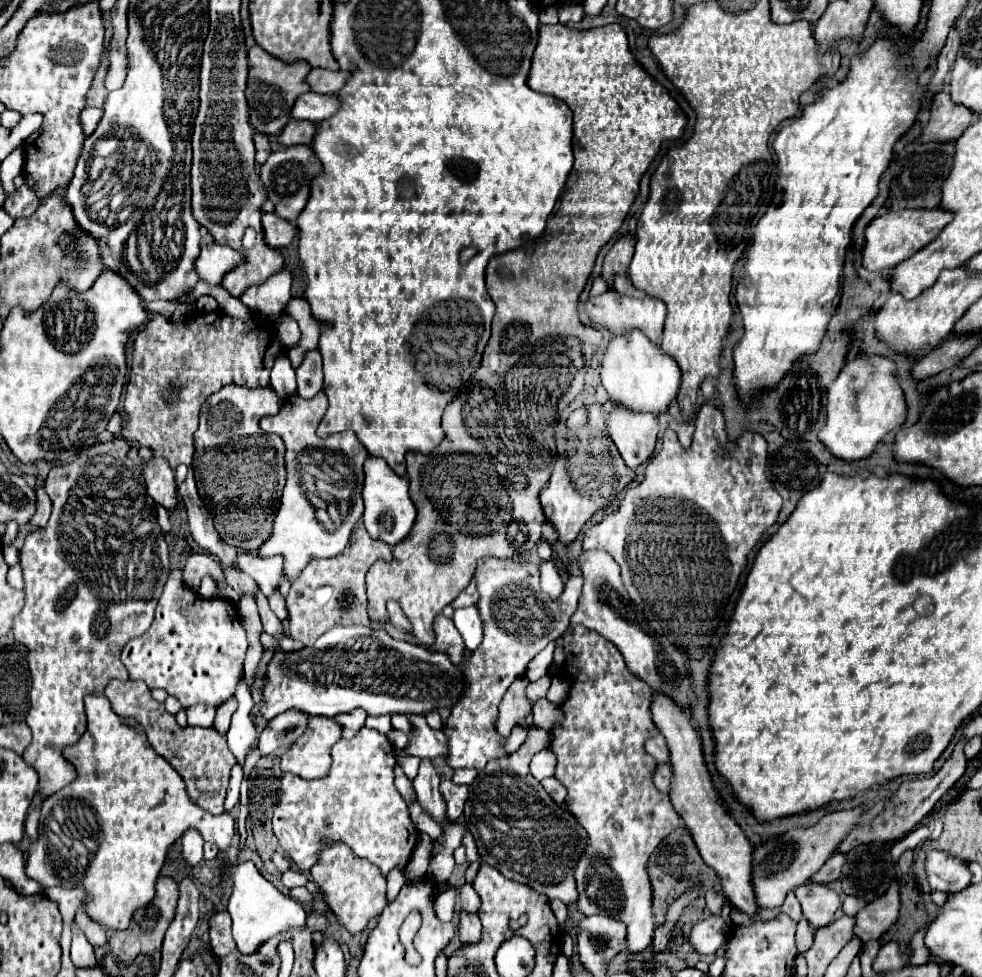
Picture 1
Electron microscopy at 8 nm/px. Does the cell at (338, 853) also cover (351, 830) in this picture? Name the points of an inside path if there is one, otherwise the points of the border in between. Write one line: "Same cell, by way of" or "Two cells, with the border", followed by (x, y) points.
Two cells, with the border (309, 874), (311, 868), (318, 864), (319, 854), (324, 845), (344, 842), (357, 858), (372, 862), (375, 866), (378, 866), (383, 876), (386, 877)

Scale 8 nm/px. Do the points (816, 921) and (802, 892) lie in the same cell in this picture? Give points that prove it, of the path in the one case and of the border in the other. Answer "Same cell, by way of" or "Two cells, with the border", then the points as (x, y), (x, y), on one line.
Same cell, by way of (804, 900)

